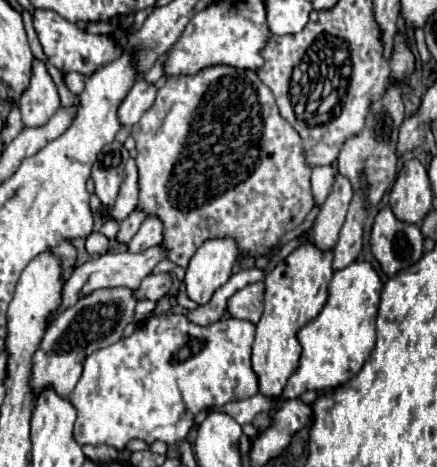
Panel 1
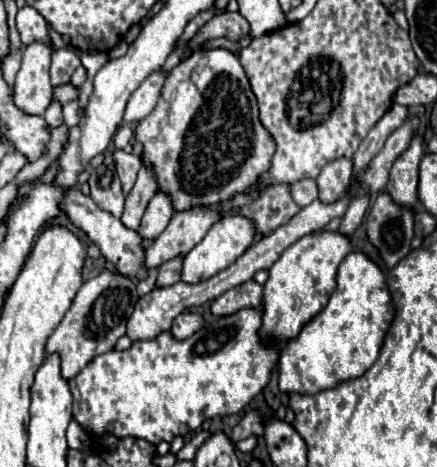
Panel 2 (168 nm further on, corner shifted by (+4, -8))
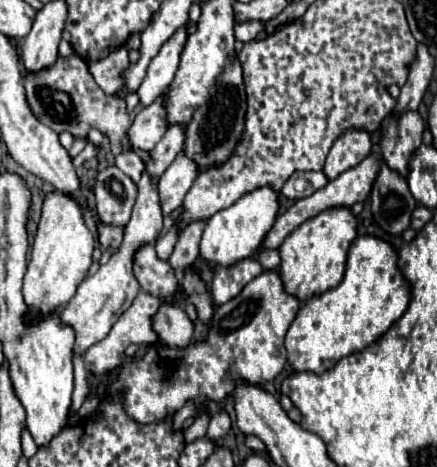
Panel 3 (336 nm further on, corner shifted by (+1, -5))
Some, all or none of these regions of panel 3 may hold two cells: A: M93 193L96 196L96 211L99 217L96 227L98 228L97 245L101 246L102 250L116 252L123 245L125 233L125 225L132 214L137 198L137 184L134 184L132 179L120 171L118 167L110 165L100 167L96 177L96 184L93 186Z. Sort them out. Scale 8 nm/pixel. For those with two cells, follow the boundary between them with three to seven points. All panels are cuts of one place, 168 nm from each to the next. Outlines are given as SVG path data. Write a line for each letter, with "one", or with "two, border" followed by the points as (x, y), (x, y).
A: two, border (99, 221), (102, 220), (109, 224), (124, 226)

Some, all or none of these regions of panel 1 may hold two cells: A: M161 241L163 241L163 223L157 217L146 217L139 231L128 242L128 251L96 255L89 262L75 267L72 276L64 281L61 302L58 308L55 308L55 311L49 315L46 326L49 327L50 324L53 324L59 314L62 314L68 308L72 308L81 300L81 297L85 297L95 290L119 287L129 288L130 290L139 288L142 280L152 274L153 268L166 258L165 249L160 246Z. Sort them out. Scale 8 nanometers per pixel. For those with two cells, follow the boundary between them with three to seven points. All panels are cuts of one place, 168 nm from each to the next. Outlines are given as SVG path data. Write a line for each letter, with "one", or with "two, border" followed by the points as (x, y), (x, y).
A: two, border (159, 246), (153, 245), (139, 252), (127, 251)

